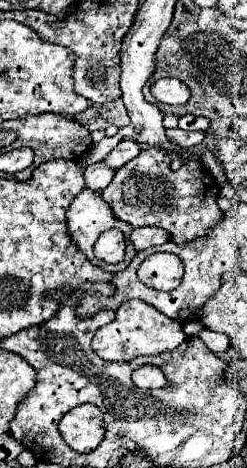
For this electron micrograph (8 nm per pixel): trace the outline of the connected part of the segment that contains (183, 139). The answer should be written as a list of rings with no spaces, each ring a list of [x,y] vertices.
[[[181,128],[175,130],[167,130],[169,132],[169,140],[173,140],[173,144],[181,146],[181,148],[189,148],[189,146],[197,146],[200,144],[204,137],[204,131],[187,131]]]

